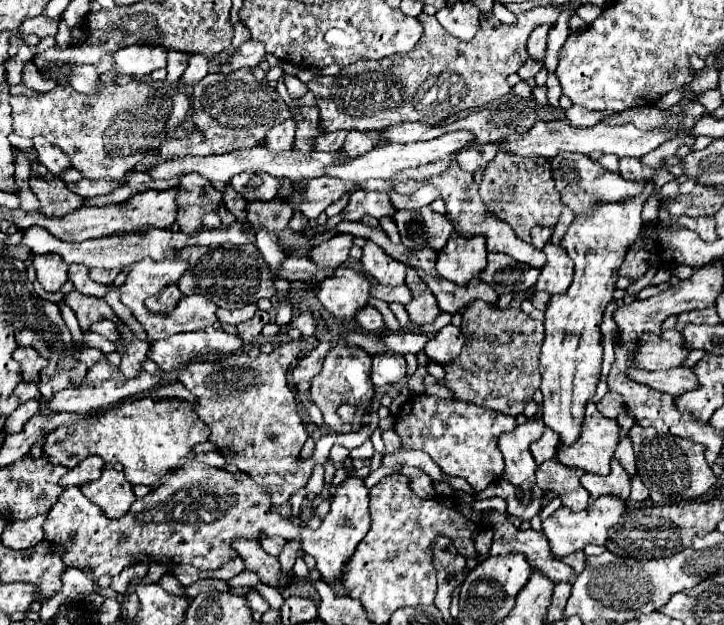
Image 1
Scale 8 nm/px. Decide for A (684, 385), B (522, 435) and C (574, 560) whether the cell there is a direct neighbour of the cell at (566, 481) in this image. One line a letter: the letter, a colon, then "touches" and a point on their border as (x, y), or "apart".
A: apart
B: touches (535, 474)
C: apart

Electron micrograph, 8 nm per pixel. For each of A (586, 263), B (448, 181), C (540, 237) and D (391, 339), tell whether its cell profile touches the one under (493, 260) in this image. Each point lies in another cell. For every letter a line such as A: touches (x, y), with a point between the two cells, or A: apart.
A: apart
B: touches (515, 260)
C: apart
D: apart

